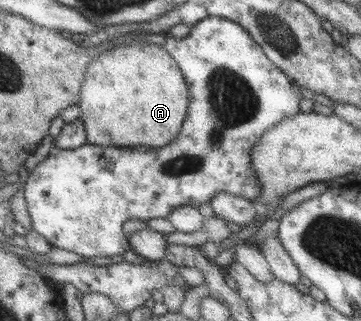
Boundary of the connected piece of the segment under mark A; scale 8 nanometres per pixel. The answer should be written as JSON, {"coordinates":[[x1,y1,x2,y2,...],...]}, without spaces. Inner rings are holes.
{"coordinates":[[135,41,109,47,89,61,80,86,78,119,83,123,85,143,97,147,121,147,129,150,156,150,169,144,187,112,187,85,178,64,160,45]]}

